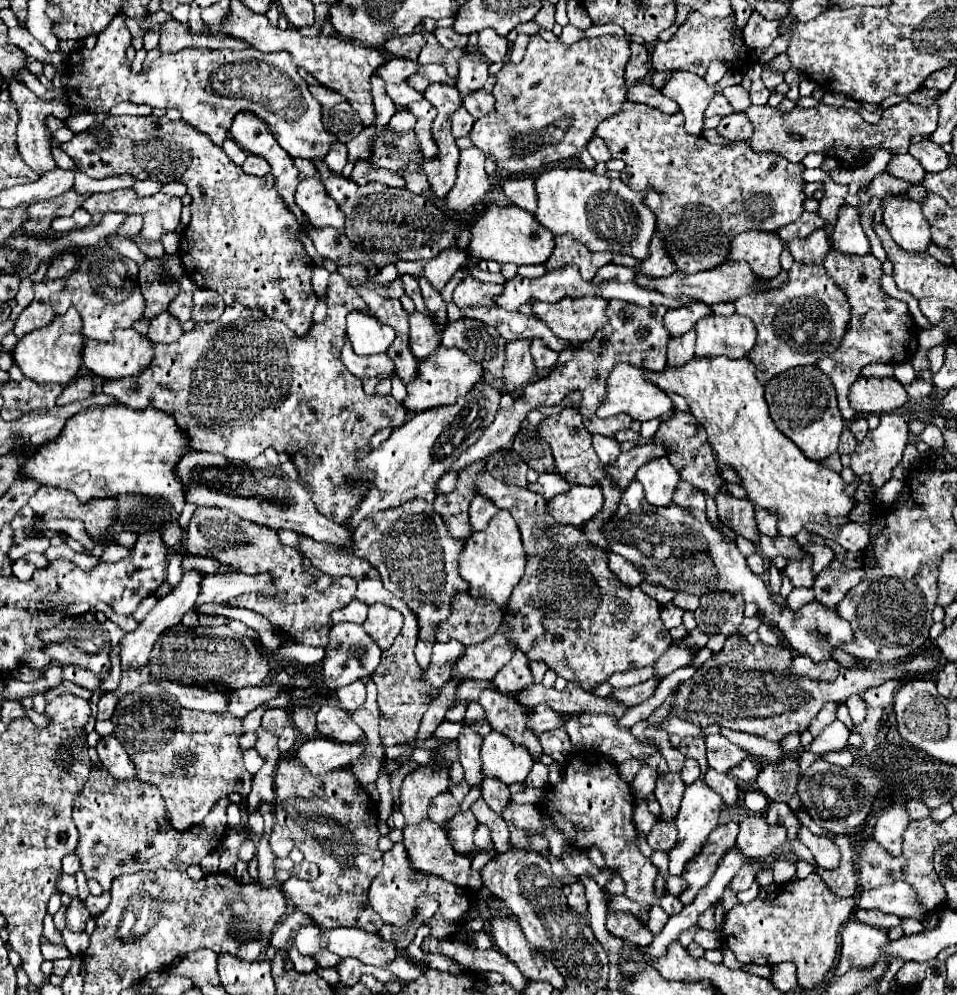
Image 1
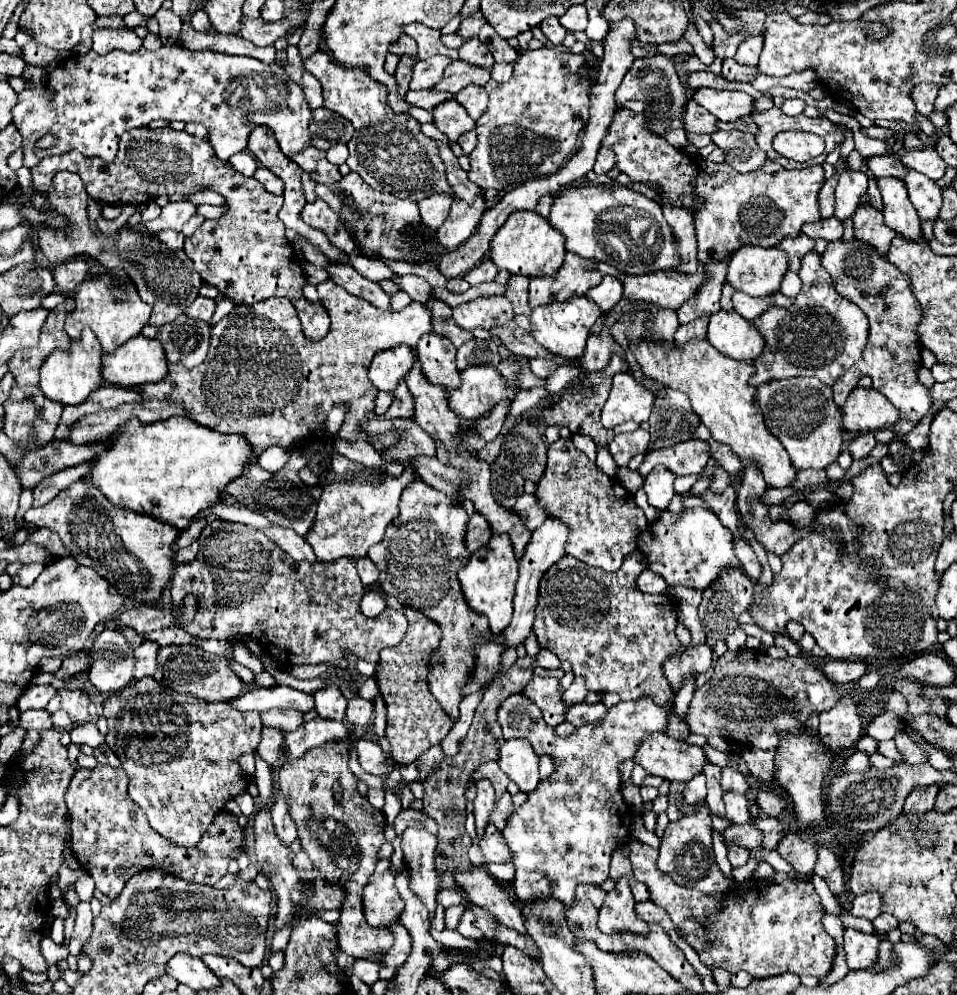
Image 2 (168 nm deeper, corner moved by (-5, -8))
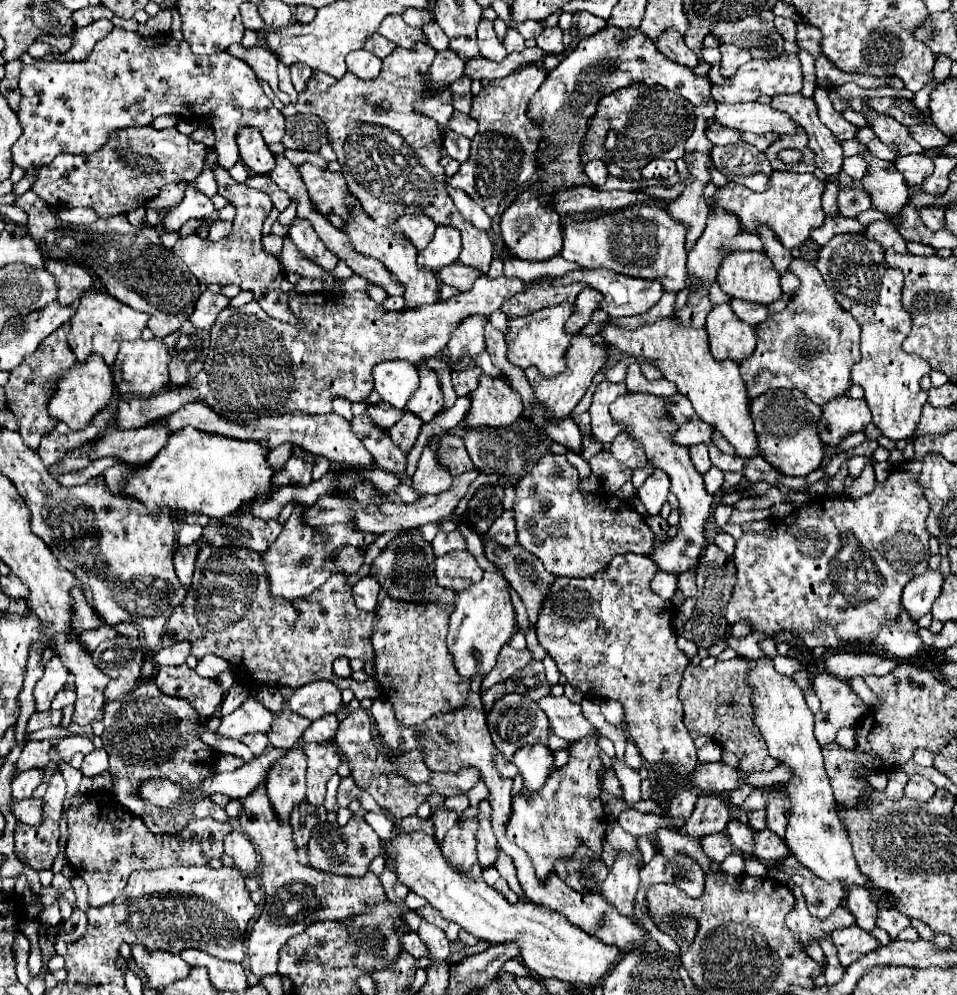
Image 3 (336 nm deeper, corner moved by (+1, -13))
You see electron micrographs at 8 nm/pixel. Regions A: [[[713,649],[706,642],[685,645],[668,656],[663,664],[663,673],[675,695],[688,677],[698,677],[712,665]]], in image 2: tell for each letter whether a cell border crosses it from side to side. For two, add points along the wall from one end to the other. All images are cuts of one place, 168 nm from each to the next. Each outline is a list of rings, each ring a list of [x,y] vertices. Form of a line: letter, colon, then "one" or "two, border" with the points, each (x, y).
A: one

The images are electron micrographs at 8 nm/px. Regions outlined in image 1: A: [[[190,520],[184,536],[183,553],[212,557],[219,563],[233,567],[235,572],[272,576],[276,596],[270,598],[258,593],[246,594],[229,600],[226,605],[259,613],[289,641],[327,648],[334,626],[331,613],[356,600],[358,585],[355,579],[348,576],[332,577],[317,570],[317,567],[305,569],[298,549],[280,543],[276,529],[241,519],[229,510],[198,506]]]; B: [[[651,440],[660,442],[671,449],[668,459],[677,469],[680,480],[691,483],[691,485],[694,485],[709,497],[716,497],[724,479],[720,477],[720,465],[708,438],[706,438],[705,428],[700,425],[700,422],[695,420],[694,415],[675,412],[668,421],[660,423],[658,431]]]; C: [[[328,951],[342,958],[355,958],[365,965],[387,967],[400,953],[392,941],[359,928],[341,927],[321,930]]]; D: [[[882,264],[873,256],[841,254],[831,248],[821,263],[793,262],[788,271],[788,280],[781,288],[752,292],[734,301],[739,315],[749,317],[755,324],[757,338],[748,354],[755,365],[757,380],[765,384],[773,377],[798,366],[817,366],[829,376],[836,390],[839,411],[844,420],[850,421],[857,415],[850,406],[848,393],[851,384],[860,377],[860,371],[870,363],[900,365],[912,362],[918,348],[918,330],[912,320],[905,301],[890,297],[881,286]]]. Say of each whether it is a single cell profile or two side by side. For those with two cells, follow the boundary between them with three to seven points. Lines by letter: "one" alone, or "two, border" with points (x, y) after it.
A: one
B: one
C: one
D: two, border (823, 264), (826, 272), (847, 297), (850, 318), (840, 345), (815, 365)

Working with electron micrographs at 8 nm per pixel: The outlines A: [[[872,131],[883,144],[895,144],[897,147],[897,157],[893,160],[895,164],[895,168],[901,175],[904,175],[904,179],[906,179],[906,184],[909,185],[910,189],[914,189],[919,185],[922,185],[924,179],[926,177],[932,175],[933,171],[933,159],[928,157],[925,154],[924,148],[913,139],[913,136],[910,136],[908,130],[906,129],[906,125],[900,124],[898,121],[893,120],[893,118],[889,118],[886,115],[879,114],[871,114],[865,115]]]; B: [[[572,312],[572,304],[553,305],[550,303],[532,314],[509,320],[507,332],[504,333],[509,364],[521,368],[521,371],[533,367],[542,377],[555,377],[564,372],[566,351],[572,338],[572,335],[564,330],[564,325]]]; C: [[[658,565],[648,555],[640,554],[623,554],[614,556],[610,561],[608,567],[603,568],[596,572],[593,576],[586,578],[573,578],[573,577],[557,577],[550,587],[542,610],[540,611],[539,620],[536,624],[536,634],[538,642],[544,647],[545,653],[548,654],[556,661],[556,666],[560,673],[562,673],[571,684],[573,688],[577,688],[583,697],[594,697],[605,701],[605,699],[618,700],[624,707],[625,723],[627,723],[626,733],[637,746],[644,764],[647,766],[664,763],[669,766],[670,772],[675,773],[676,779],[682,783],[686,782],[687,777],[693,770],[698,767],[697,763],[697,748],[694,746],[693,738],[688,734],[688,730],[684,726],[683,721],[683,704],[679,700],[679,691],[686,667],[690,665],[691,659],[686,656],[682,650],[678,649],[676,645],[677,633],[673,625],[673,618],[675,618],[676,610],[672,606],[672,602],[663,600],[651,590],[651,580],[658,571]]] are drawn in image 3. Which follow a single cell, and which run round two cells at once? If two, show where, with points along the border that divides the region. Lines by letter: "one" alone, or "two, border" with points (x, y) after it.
A: two, border (924, 153), (913, 152), (897, 157)
B: one
C: one

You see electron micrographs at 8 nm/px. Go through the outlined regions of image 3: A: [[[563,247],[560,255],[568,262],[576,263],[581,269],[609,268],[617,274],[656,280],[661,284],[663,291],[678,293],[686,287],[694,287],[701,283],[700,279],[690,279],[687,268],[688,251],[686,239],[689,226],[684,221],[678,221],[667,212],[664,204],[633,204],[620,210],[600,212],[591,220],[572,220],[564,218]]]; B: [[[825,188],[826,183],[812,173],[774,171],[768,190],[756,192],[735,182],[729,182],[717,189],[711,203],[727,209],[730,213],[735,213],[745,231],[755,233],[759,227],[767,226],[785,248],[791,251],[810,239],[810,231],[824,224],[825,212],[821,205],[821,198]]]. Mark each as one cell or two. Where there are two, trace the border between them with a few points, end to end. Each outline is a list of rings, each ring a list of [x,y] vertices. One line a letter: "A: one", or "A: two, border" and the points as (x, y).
A: one
B: one

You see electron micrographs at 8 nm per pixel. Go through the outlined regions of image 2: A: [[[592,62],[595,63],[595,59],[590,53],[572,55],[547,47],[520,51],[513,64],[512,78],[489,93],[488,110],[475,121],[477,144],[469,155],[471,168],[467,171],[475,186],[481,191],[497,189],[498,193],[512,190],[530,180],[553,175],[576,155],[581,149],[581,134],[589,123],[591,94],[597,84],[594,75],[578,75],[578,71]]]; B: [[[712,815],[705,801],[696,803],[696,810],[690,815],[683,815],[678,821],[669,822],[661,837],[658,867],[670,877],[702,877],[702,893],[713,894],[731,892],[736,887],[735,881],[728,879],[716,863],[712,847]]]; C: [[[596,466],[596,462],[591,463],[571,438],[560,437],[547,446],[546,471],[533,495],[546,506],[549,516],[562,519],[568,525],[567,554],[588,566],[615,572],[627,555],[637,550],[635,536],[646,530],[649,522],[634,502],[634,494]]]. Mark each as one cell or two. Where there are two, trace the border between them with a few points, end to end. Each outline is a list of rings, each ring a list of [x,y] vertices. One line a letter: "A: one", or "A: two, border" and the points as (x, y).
A: one
B: one
C: one

